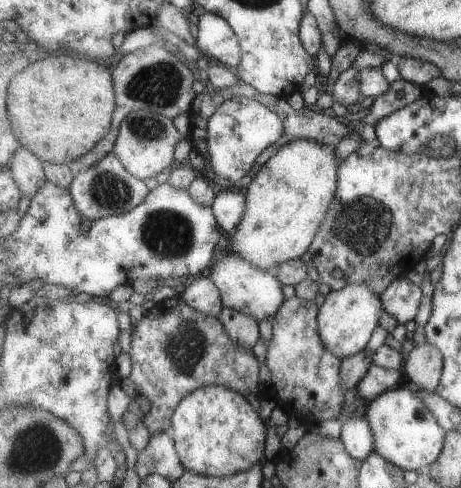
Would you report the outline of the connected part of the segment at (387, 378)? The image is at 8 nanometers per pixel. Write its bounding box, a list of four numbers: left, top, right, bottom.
[357,364,406,402]

